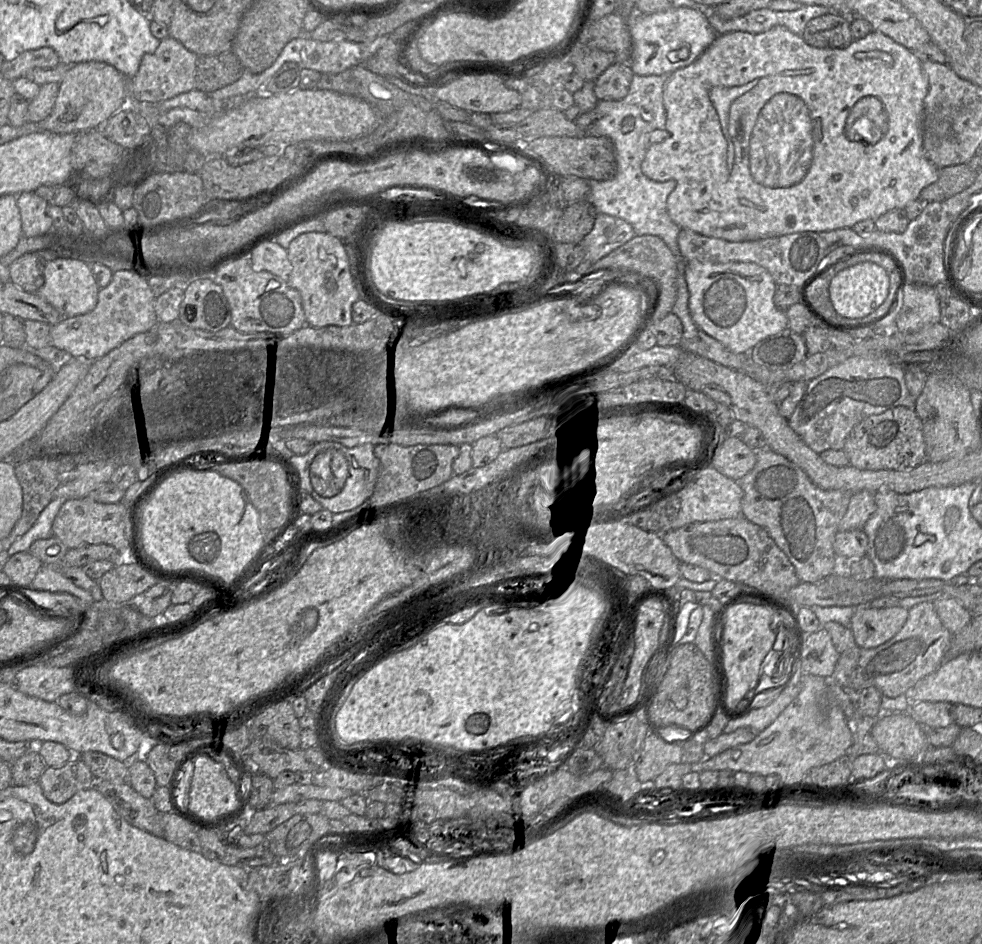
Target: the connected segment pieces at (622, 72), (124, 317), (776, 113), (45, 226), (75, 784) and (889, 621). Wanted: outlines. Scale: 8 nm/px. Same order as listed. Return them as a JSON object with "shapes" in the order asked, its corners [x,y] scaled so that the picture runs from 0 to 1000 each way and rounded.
{"shapes":[[[[627,65],[605,86],[609,106],[632,106],[641,96],[646,76],[638,65]]],[[[120,286],[112,300],[101,307],[98,325],[88,333],[65,337],[53,344],[53,365],[66,371],[73,379],[95,383],[135,356],[161,343],[157,328],[158,315],[149,290],[136,286]]],[[[789,28],[776,35],[748,33],[731,36],[727,44],[706,67],[686,75],[680,81],[676,89],[675,109],[678,117],[677,137],[681,140],[681,145],[672,151],[664,153],[660,156],[653,174],[653,180],[657,186],[668,193],[688,192],[688,199],[682,204],[679,211],[680,227],[685,235],[693,243],[701,243],[716,250],[733,252],[744,256],[760,256],[795,251],[813,246],[840,246],[855,242],[868,242],[875,234],[882,232],[891,233],[908,221],[921,221],[925,215],[937,211],[937,203],[940,199],[955,191],[956,178],[942,166],[940,158],[940,112],[945,96],[946,85],[940,75],[939,65],[929,53],[895,33],[889,32],[879,40],[870,41],[860,51],[834,51],[827,49],[820,43],[818,37],[812,37],[798,28]]],[[[22,203],[16,208],[21,228],[21,244],[24,251],[53,248],[54,234],[48,227],[50,214],[35,203]]],[[[79,801],[64,813],[48,813],[39,826],[46,844],[55,852],[64,852],[81,837],[96,833],[97,824]]],[[[916,641],[906,644],[872,643],[866,666],[875,686],[891,686],[911,674],[925,654],[925,646]]]]}

